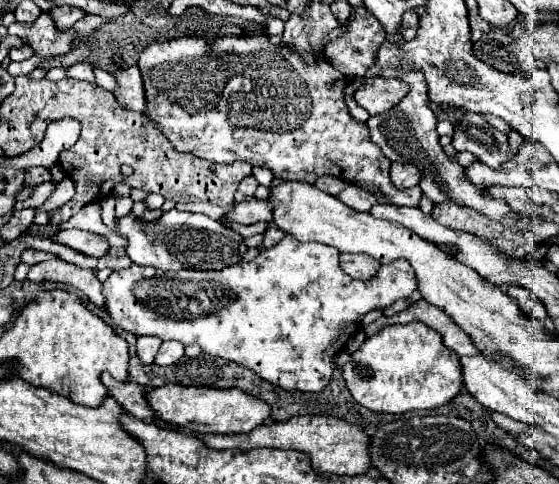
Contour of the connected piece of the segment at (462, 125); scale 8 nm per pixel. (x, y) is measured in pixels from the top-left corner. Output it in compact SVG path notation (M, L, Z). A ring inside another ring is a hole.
M463 112L461 118L453 122L453 128L455 132L451 146L457 152L467 150L493 170L499 170L507 162L507 152L509 152L507 136L495 130L483 116L473 112Z

